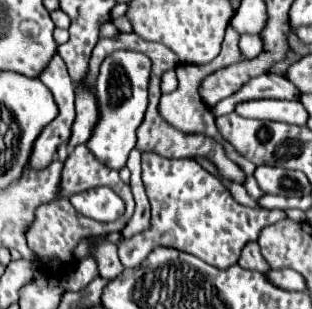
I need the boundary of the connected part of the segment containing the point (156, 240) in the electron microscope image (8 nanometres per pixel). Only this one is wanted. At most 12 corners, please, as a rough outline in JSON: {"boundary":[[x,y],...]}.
{"boundary":[[141,153],[149,229],[125,269],[175,247],[217,269],[285,211],[239,205],[193,159]]}

